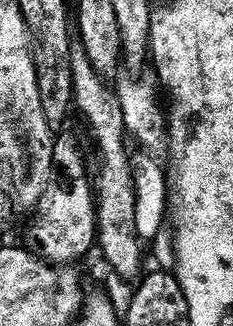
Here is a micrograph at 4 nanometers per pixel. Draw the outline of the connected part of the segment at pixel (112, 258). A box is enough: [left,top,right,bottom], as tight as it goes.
[71,40,143,279]

